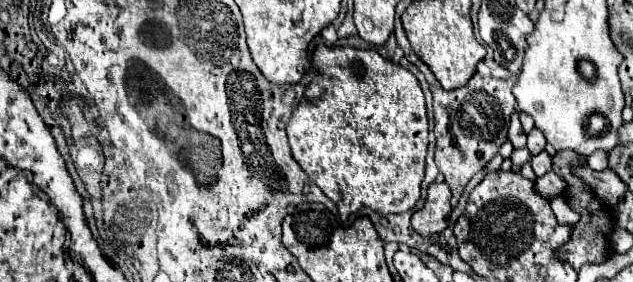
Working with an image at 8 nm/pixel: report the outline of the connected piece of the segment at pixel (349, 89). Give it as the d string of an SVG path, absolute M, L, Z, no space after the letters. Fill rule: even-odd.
M318 45L312 53L312 63L316 73L286 125L290 149L298 165L338 205L342 219L348 219L348 215L362 207L370 207L382 215L412 209L420 199L430 133L426 101L418 79L402 65L380 57L372 49Z

